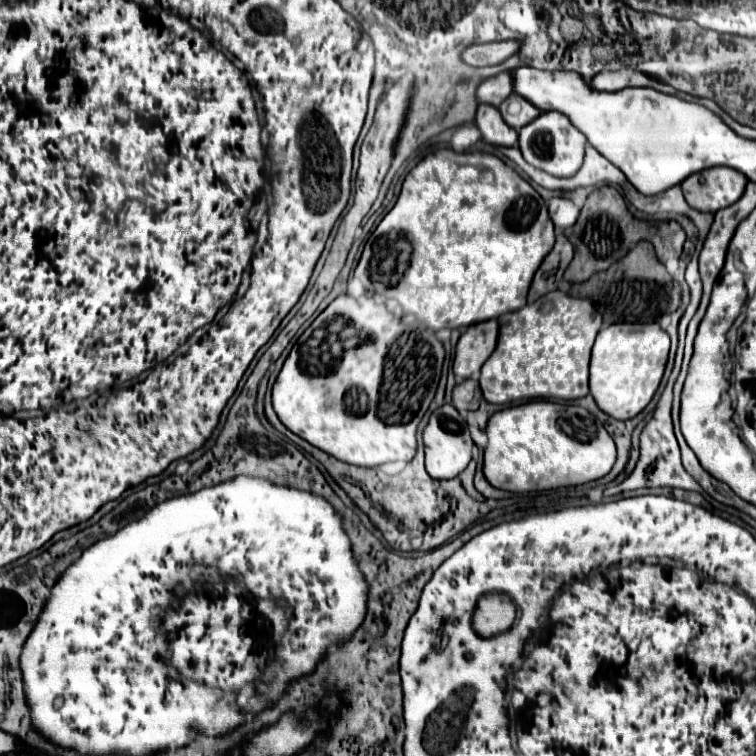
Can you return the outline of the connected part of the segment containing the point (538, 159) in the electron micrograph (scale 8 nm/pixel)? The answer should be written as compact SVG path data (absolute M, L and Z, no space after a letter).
M542 112L536 120L526 124L520 130L520 150L528 164L554 174L554 176L574 176L584 160L584 148L588 140L586 136L572 126L572 122L560 112Z

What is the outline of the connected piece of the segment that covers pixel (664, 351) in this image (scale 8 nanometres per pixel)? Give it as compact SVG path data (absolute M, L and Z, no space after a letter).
M616 322L598 332L589 365L589 390L598 408L616 420L634 418L652 400L668 360L670 338L659 323Z

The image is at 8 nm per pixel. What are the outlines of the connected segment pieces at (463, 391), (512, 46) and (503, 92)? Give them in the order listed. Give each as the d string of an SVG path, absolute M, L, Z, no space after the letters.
M464 380L456 384L452 392L452 404L456 410L476 410L482 402L482 390L476 380Z
M504 40L504 42L468 46L462 58L472 66L494 66L506 60L508 56L514 56L518 50L520 50L520 40Z
M502 72L498 76L492 76L492 78L486 78L478 90L476 90L476 96L480 102L486 102L486 104L502 104L502 100L506 100L510 94L514 92L514 84L510 84L510 74L508 72Z

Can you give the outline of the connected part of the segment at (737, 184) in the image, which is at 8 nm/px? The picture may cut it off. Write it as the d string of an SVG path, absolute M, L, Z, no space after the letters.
M726 166L708 168L688 176L682 182L682 192L686 202L700 212L718 212L734 204L748 184L748 178Z

